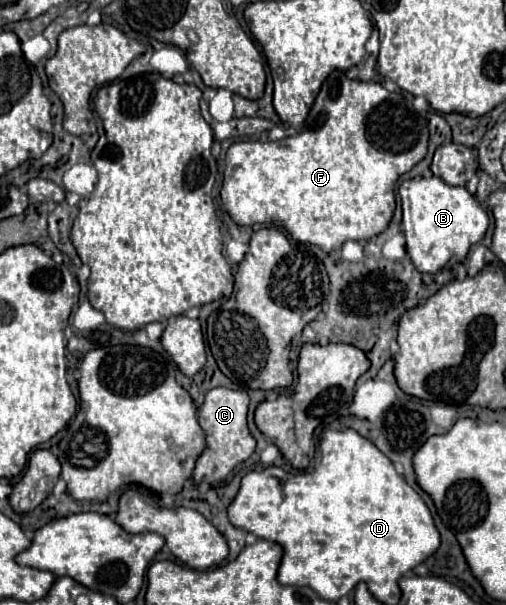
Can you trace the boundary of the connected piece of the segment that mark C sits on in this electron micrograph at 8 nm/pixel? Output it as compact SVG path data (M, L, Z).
M213 388L207 392L205 402L199 410L199 424L205 432L207 444L193 470L195 482L207 480L209 484L219 484L239 462L247 460L253 454L257 442L247 428L247 412L249 412L249 394L245 389Z

